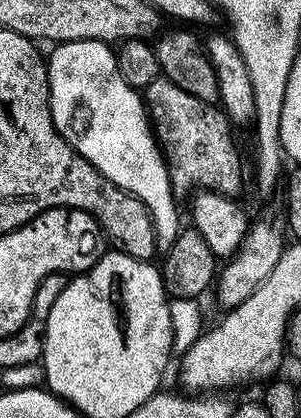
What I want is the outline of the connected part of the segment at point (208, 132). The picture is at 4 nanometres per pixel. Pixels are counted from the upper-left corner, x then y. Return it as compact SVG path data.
M164 77L144 87L143 102L157 146L169 167L169 180L174 195L189 197L198 189L218 191L220 195L230 197L238 194L237 151L229 136L231 123L224 111L212 103L199 101L199 97L191 97L191 93L183 93L179 85Z

